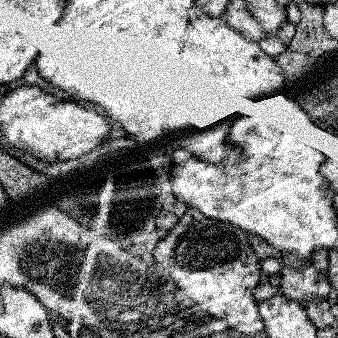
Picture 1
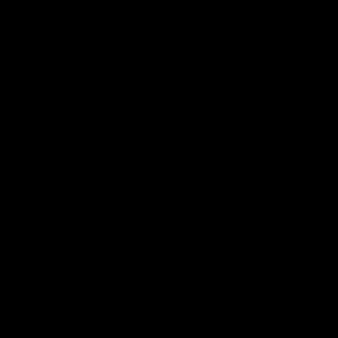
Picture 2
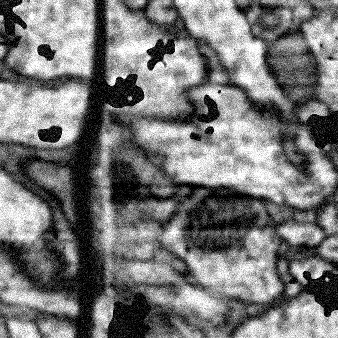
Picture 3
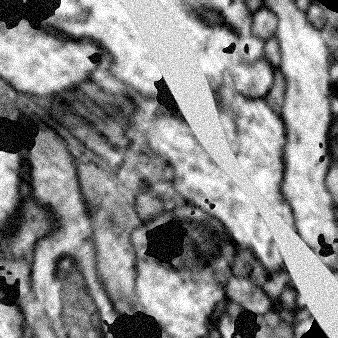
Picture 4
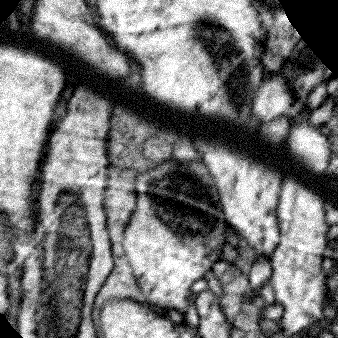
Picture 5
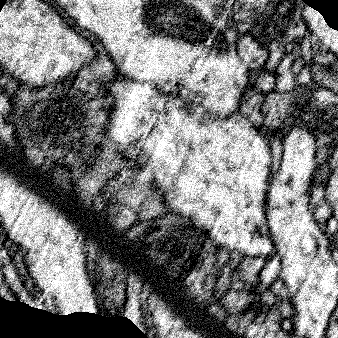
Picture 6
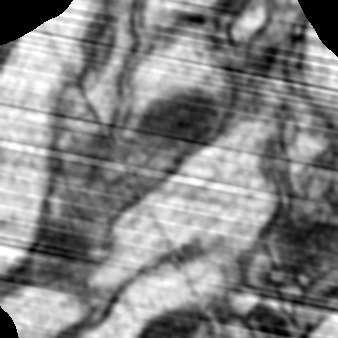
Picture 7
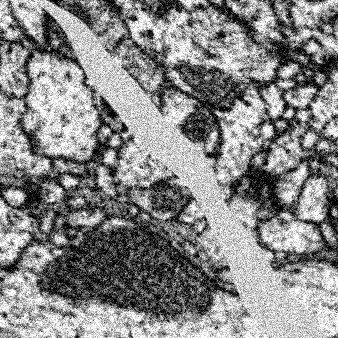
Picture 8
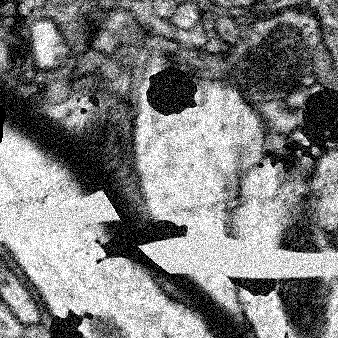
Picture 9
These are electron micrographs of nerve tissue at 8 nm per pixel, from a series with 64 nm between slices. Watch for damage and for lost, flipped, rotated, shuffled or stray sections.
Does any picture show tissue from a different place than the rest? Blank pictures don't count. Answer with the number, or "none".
8

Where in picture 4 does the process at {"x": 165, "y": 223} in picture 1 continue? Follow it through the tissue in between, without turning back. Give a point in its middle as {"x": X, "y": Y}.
{"x": 149, "y": 208}

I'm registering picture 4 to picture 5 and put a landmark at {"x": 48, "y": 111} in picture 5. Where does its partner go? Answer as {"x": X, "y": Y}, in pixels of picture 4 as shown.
{"x": 26, "y": 183}

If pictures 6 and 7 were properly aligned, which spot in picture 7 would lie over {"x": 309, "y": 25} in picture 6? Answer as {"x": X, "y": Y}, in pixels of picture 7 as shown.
{"x": 308, "y": 336}

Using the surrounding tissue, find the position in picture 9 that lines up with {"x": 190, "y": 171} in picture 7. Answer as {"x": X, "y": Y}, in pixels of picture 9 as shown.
{"x": 148, "y": 160}

